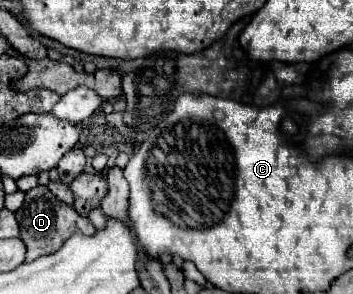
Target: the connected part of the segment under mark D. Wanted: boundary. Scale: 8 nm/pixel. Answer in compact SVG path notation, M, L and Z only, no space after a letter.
M35 187L25 193L25 203L17 211L17 221L21 227L21 239L27 245L27 261L35 261L41 255L55 253L73 233L95 233L95 227L87 217L81 217L73 207L59 201L47 187Z

